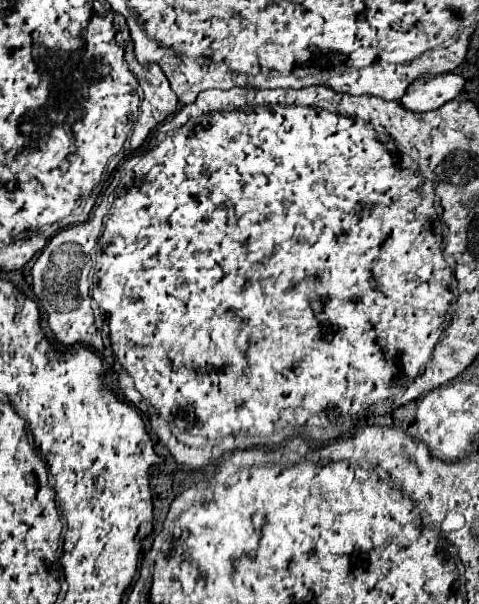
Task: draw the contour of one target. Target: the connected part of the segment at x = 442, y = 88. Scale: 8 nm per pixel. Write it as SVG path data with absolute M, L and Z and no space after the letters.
M451 72L437 76L421 76L407 88L405 96L401 98L401 104L413 112L437 110L449 100L457 98L463 90L463 84L463 76Z

